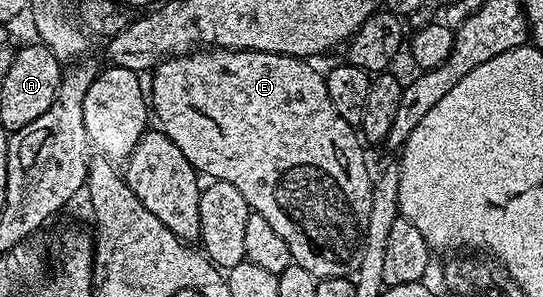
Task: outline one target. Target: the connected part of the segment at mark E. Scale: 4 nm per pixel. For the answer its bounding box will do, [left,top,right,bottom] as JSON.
[150,47,373,280]

